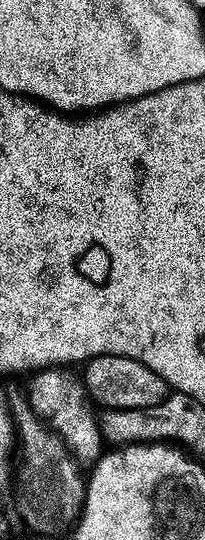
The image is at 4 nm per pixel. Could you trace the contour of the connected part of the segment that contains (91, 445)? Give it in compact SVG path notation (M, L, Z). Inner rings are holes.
M46 367L40 371L32 372L28 376L27 398L33 405L45 403L44 418L49 426L61 436L61 440L65 442L65 448L68 449L70 455L77 460L78 464L92 465L103 454L101 424L95 414L95 407L90 400L89 393L85 390L82 376L78 372L76 375L73 371L76 370Z

